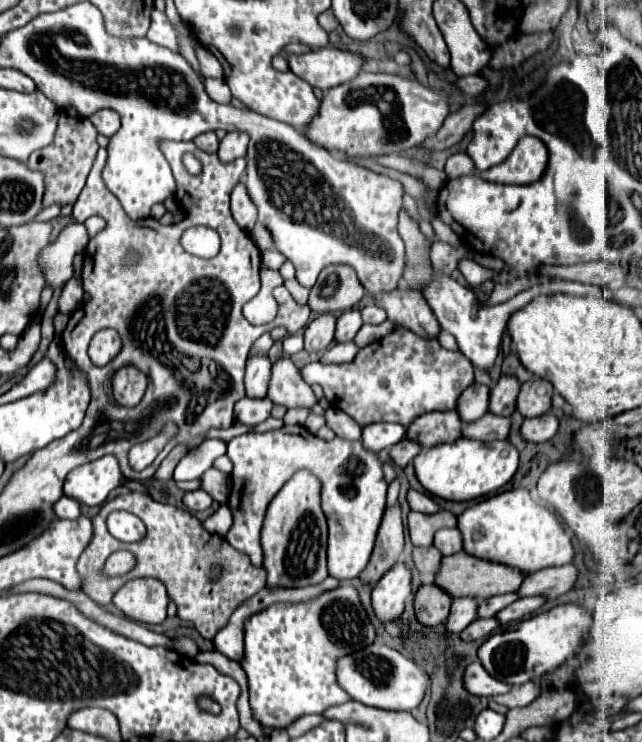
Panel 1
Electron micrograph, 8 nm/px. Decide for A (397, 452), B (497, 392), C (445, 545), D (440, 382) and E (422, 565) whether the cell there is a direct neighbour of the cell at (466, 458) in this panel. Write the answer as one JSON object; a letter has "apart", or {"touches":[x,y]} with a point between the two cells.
{"A":{"touches":[417,455]},"B":"apart","C":"apart","D":"apart","E":"apart"}

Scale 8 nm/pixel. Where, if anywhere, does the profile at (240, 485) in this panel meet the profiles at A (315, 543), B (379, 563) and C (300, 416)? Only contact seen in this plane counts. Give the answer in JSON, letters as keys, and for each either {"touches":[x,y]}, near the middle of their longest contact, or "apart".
{"A":{"touches":[321,510]},"B":{"touches":[374,542]},"C":{"touches":[294,424]}}

